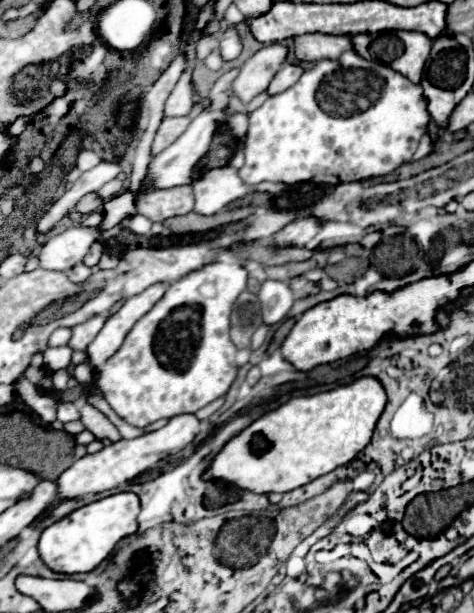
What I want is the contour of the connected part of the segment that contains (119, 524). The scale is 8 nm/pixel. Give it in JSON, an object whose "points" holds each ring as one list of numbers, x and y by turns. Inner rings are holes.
{"points":[[116,493,106,499,84,505,42,531,42,537,38,543,40,557,52,571,58,571,58,573,92,571,110,555,110,551,122,537,136,533,138,511,140,511,140,501,134,493]]}

